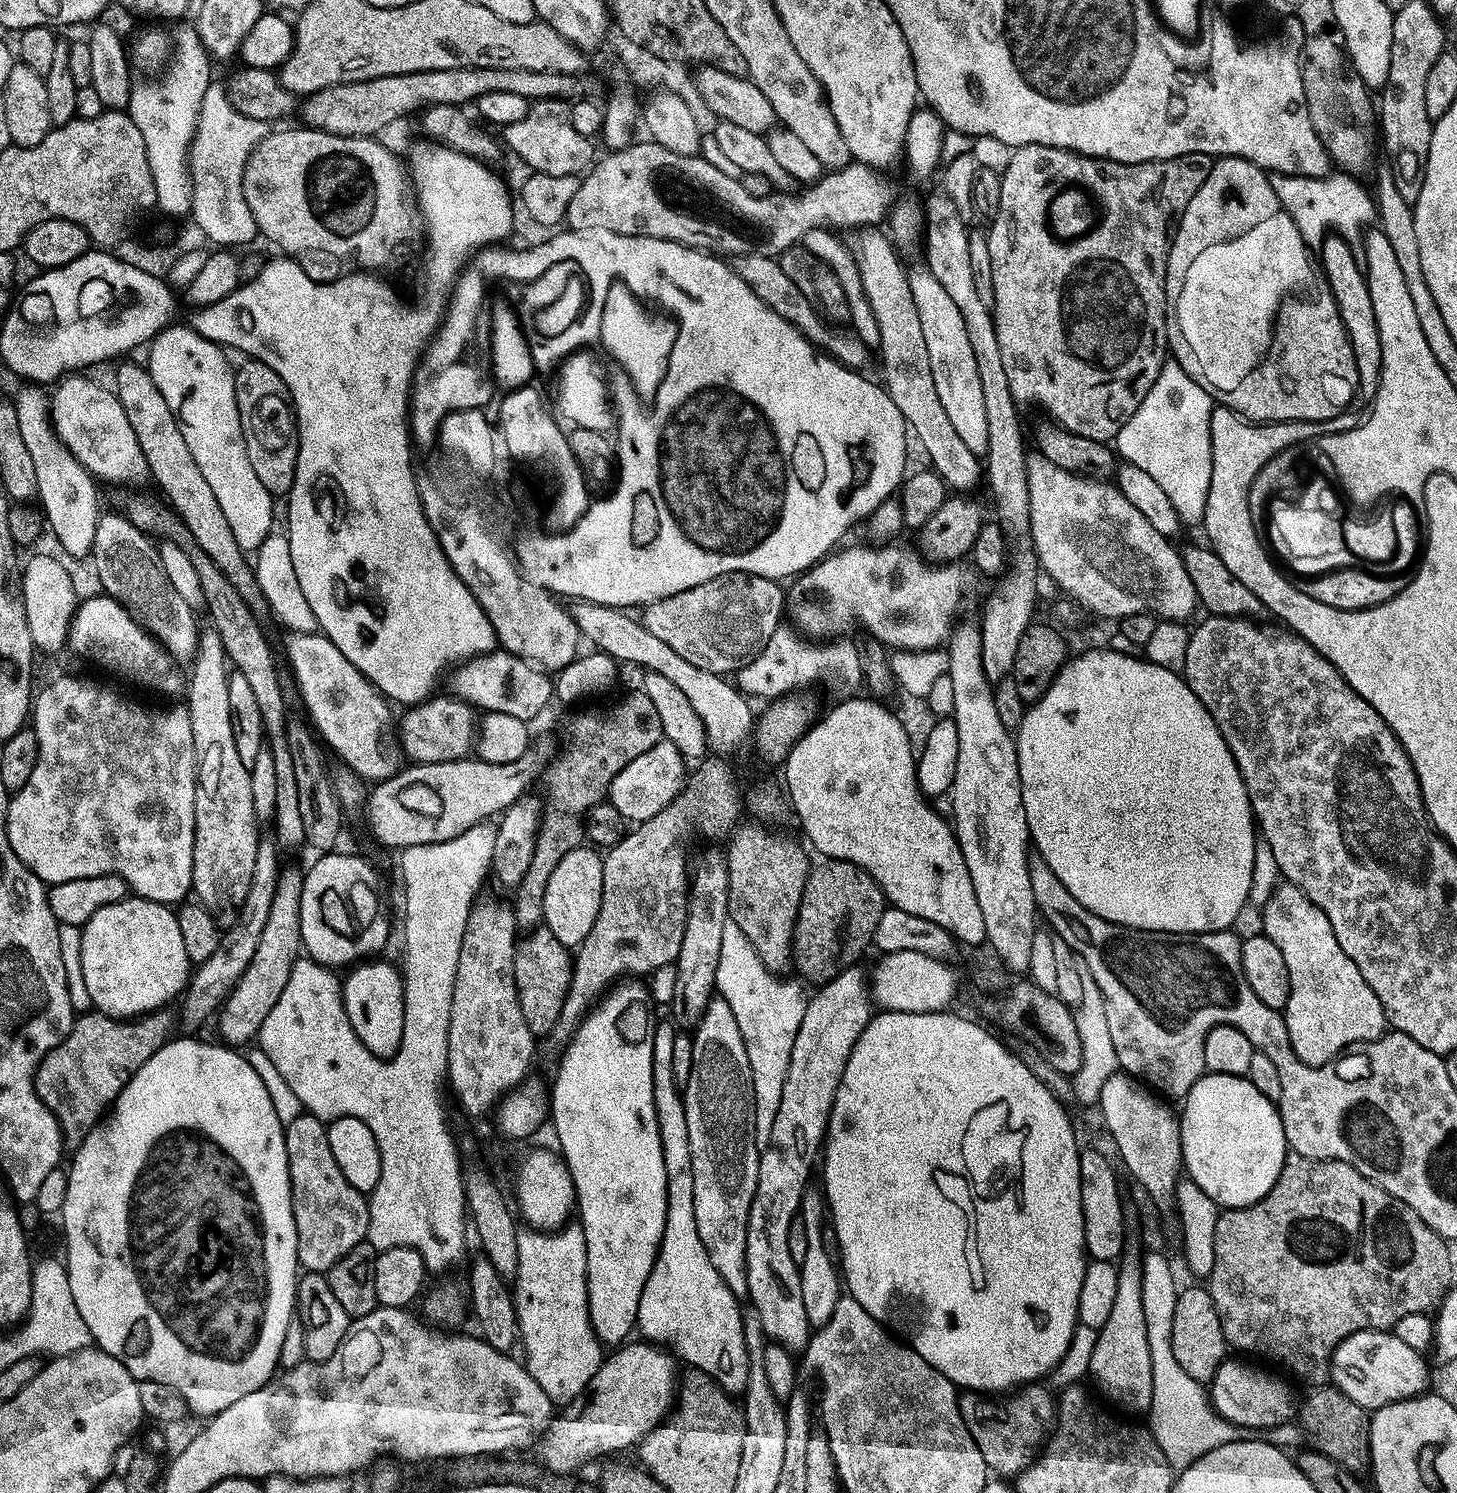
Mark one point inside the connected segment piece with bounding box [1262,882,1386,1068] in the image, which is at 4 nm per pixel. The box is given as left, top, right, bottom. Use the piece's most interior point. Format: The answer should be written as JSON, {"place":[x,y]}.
{"place":[1330,1009]}

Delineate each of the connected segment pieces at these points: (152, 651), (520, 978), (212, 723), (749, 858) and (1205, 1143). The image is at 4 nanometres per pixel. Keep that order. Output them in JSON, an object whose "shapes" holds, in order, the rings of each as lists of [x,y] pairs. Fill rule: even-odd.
{"shapes":[[[[97,594],[77,605],[69,628],[68,646],[74,653],[150,690],[174,694],[183,687],[183,678],[174,671],[175,660],[111,596]]],[[[537,926],[525,936],[528,937],[525,940],[523,937],[516,945],[516,989],[520,995],[522,1018],[526,1018],[526,1026],[530,1026],[533,1037],[544,1038],[551,1033],[554,1022],[558,1022],[562,1014],[562,1002],[566,1002],[572,977],[573,957],[546,926]]],[[[201,631],[200,646],[190,668],[192,681],[188,680],[186,684],[186,707],[190,730],[194,730],[196,751],[192,892],[209,912],[232,914],[243,903],[250,889],[262,832],[254,814],[251,774],[242,766],[234,744],[227,693],[230,672],[226,667],[224,647],[216,632]]],[[[751,823],[745,828],[737,827],[727,841],[728,919],[738,926],[738,930],[742,930],[742,934],[746,934],[766,970],[784,974],[794,964],[792,935],[810,863],[807,854],[794,841],[784,836],[771,836],[763,823]]],[[[1205,1074],[1183,1097],[1184,1113],[1179,1113],[1180,1137],[1187,1175],[1209,1198],[1224,1208],[1246,1208],[1268,1193],[1284,1165],[1290,1149],[1284,1137],[1277,1105],[1267,1100],[1244,1076]]]]}

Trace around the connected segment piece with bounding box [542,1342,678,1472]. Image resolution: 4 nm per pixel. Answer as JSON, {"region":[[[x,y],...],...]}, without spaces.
{"region":[[[651,1342],[639,1343],[625,1343],[613,1351],[617,1351],[613,1356],[605,1355],[590,1385],[592,1401],[582,1405],[576,1416],[557,1415],[544,1431],[544,1464],[550,1471],[572,1472],[575,1468],[590,1463],[595,1456],[608,1456],[611,1452],[624,1452],[627,1448],[635,1449],[640,1441],[646,1438],[646,1434],[650,1434],[650,1430],[660,1425],[660,1421],[668,1415],[678,1388],[677,1361],[667,1351],[661,1350]]]}

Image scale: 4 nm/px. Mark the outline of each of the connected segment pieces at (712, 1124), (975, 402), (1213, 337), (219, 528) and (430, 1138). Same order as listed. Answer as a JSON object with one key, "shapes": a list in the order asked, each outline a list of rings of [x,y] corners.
{"shapes":[[[[719,994],[713,995],[708,1003],[708,1009],[702,1014],[702,1018],[696,1023],[691,1033],[693,1044],[693,1065],[690,1069],[690,1078],[687,1085],[682,1088],[684,1109],[686,1110],[686,1130],[690,1134],[690,1162],[694,1170],[694,1222],[698,1222],[698,1238],[702,1238],[702,1246],[722,1282],[737,1298],[748,1295],[747,1270],[746,1270],[746,1236],[747,1220],[750,1218],[750,1204],[754,1199],[755,1187],[758,1183],[758,1166],[761,1149],[756,1142],[756,1103],[754,1102],[754,1090],[752,1089],[752,1075],[750,1074],[750,1058],[746,1054],[746,1042],[742,1038],[742,1030],[738,1030],[738,1018],[734,1018],[734,1010],[730,1010],[730,1002],[726,1002]]],[[[927,270],[921,272],[909,271],[908,282],[914,294],[914,306],[918,306],[918,318],[922,318],[922,334],[926,338],[926,354],[930,354],[930,370],[934,370],[934,386],[938,386],[938,398],[942,398],[942,406],[958,433],[958,438],[970,446],[970,450],[977,454],[987,453],[988,430],[986,424],[986,410],[982,400],[982,382],[978,378],[978,362],[974,362],[974,349],[970,346],[970,337],[966,334],[966,322],[962,322],[962,314],[958,314],[958,306],[942,290],[938,278]]],[[[1281,210],[1267,223],[1262,218],[1250,224],[1248,215],[1241,215],[1238,230],[1222,230],[1222,234],[1224,240],[1209,239],[1208,252],[1192,264],[1188,288],[1184,288],[1184,300],[1180,300],[1180,320],[1175,324],[1200,363],[1199,375],[1215,389],[1215,399],[1221,405],[1249,422],[1334,419],[1347,408],[1348,395],[1359,386],[1360,368],[1336,305],[1338,297],[1327,282],[1321,283],[1321,288],[1316,285],[1318,272],[1312,269],[1310,252],[1298,226]]],[[[143,363],[119,364],[115,365],[114,391],[122,402],[122,410],[126,410],[126,418],[130,418],[130,427],[134,429],[134,438],[138,438],[138,446],[142,446],[142,454],[146,454],[151,479],[160,483],[165,496],[163,499],[188,527],[193,545],[203,550],[212,559],[214,566],[218,566],[218,570],[230,578],[242,602],[246,602],[246,606],[250,606],[254,613],[267,613],[269,606],[262,594],[262,586],[258,586],[255,567],[238,546],[234,530],[230,530],[230,522],[226,522],[226,516],[214,498],[214,490],[210,490],[210,482],[202,478],[202,470],[198,470],[198,462],[194,462],[194,454],[190,454],[190,446],[186,438],[182,438],[181,423],[170,406],[166,406],[162,390],[158,390],[154,378]]],[[[491,823],[476,824],[470,830],[458,834],[452,840],[438,842],[437,844],[423,844],[422,846],[410,846],[399,853],[400,856],[400,876],[404,879],[404,924],[408,929],[404,932],[404,952],[408,957],[405,958],[402,975],[404,978],[404,1029],[402,1030],[402,1042],[393,1056],[381,1058],[375,1056],[354,1034],[350,1026],[350,1018],[346,1018],[344,1009],[344,994],[342,991],[342,980],[333,969],[324,967],[323,964],[316,963],[311,958],[297,959],[294,970],[290,970],[290,979],[286,982],[286,987],[282,989],[282,995],[278,1002],[274,1002],[274,1010],[266,1014],[266,1022],[262,1022],[258,1045],[264,1051],[266,1059],[272,1063],[272,1068],[284,1079],[284,1084],[296,1095],[299,1106],[305,1112],[311,1112],[319,1120],[331,1122],[343,1116],[353,1116],[362,1118],[366,1126],[370,1126],[374,1138],[378,1142],[378,1150],[382,1154],[382,1178],[378,1178],[378,1186],[370,1194],[368,1201],[368,1238],[367,1242],[373,1245],[376,1250],[385,1248],[397,1248],[406,1246],[420,1252],[420,1257],[425,1269],[429,1273],[444,1272],[460,1255],[464,1252],[464,1220],[466,1224],[466,1207],[464,1199],[464,1177],[462,1175],[461,1157],[458,1155],[458,1144],[448,1133],[448,1124],[444,1121],[444,1108],[440,1105],[440,1084],[442,1088],[442,1077],[448,1070],[448,1027],[450,1026],[450,1002],[452,1001],[452,991],[454,990],[454,978],[456,977],[456,967],[458,966],[458,954],[462,950],[462,938],[466,934],[466,922],[468,915],[472,912],[472,905],[477,899],[476,891],[480,888],[480,882],[484,874],[492,864],[494,854],[496,828]]]]}

